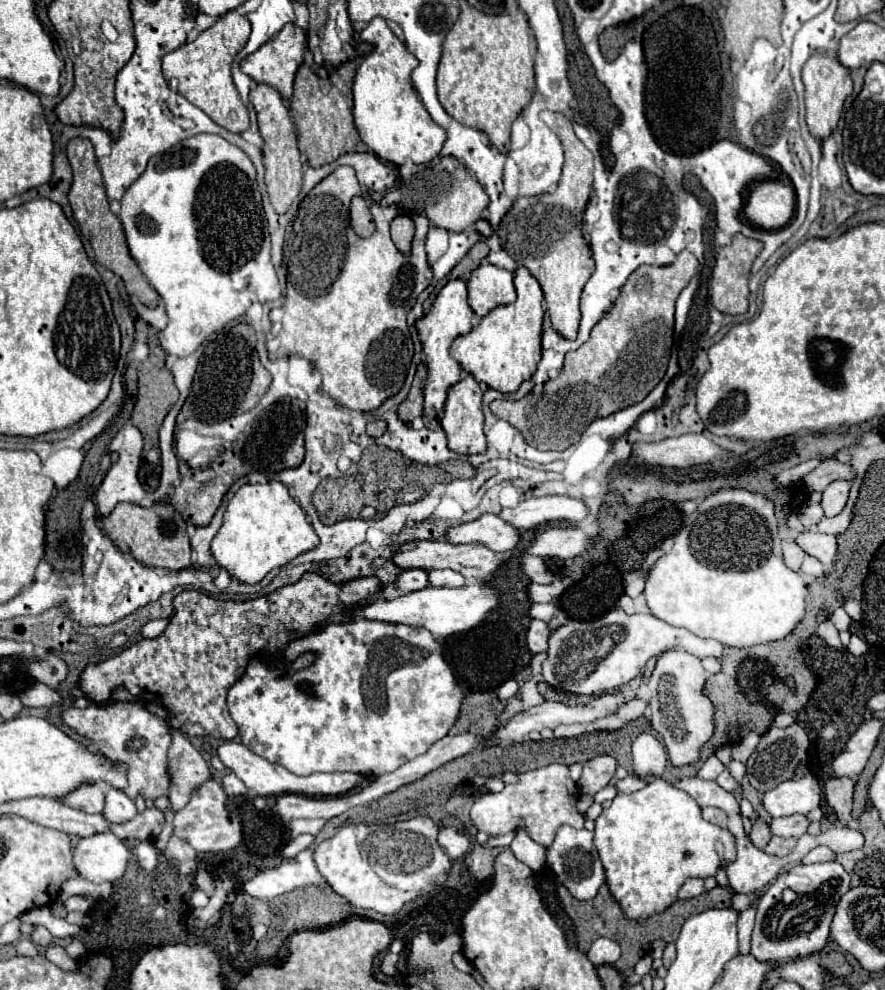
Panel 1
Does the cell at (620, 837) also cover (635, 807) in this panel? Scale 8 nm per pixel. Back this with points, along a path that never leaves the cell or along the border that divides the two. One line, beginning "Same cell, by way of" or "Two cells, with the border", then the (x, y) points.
Same cell, by way of (626, 821)

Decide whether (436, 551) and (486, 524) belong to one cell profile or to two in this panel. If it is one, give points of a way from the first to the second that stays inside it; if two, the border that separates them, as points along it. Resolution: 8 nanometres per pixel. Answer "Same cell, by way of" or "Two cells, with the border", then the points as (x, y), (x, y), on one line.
Two cells, with the border (441, 541), (453, 545), (483, 544), (492, 552), (505, 553), (507, 555)

